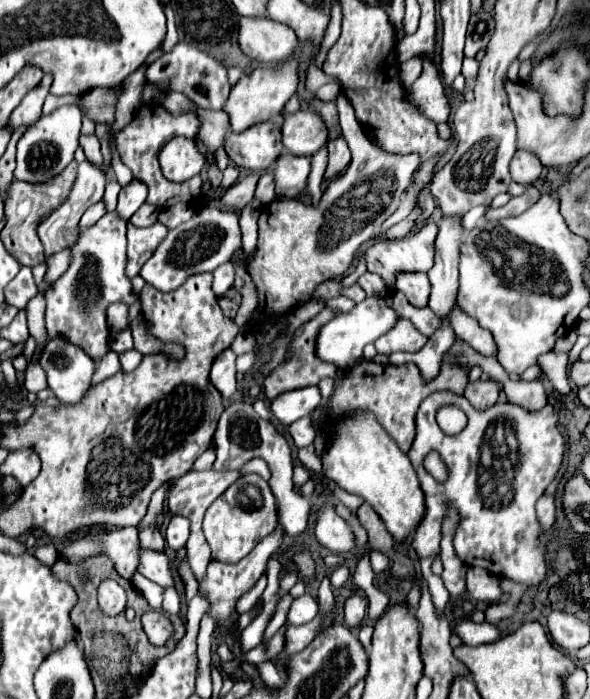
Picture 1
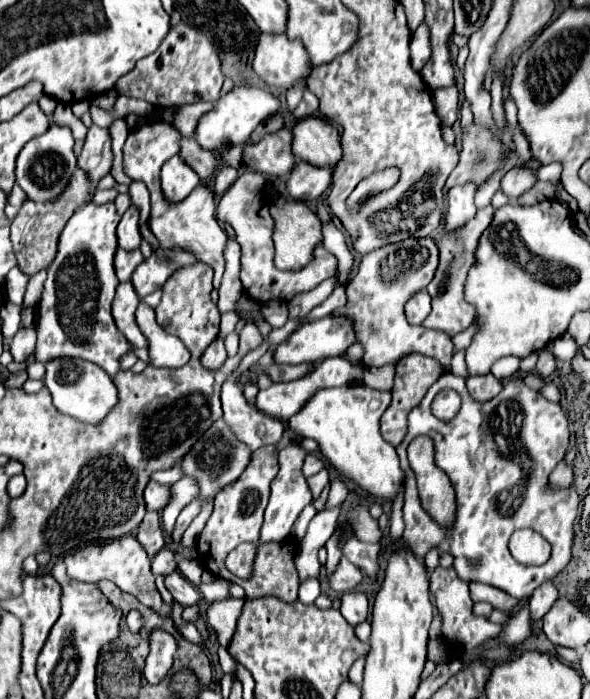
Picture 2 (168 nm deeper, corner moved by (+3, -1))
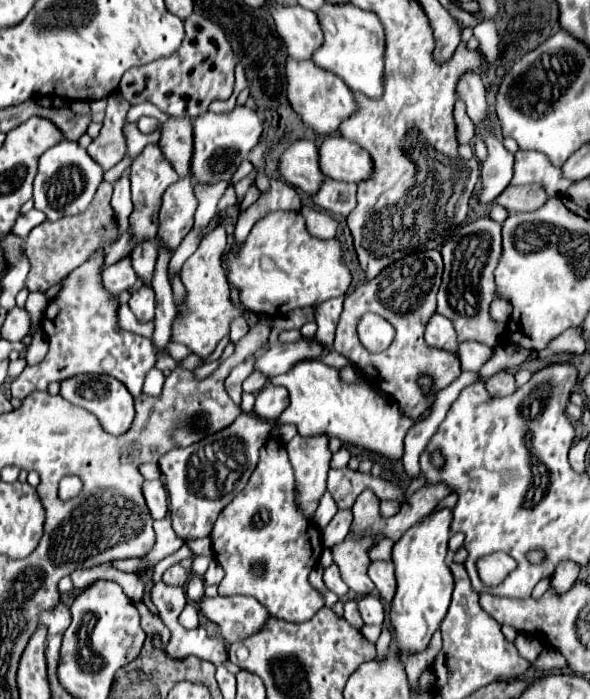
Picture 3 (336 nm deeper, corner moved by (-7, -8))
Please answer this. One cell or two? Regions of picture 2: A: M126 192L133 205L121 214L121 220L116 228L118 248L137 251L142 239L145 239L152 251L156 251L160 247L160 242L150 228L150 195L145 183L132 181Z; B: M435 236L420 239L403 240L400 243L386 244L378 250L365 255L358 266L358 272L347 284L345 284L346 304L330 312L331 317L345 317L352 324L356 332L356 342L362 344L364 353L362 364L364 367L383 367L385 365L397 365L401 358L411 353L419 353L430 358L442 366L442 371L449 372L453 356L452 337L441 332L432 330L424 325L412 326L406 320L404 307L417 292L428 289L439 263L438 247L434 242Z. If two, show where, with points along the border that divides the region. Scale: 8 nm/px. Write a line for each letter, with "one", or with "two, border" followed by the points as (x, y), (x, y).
A: two, border (133, 205), (139, 212), (139, 230), (142, 238)
B: one

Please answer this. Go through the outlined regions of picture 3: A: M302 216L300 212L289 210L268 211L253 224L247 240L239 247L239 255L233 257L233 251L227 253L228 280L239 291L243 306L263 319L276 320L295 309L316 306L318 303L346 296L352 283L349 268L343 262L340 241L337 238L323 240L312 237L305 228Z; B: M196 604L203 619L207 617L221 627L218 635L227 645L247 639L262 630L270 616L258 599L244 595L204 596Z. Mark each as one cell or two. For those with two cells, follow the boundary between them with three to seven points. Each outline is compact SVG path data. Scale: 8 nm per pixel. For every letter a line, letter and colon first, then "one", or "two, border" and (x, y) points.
A: one
B: one

